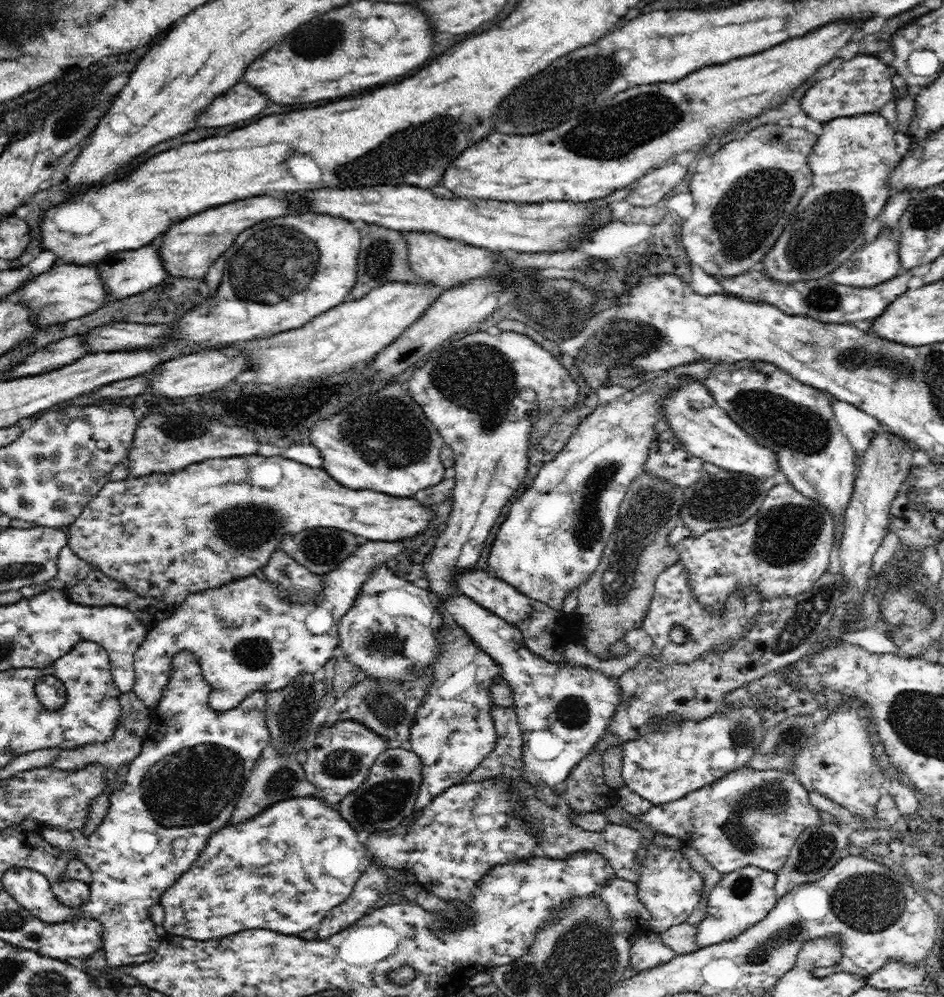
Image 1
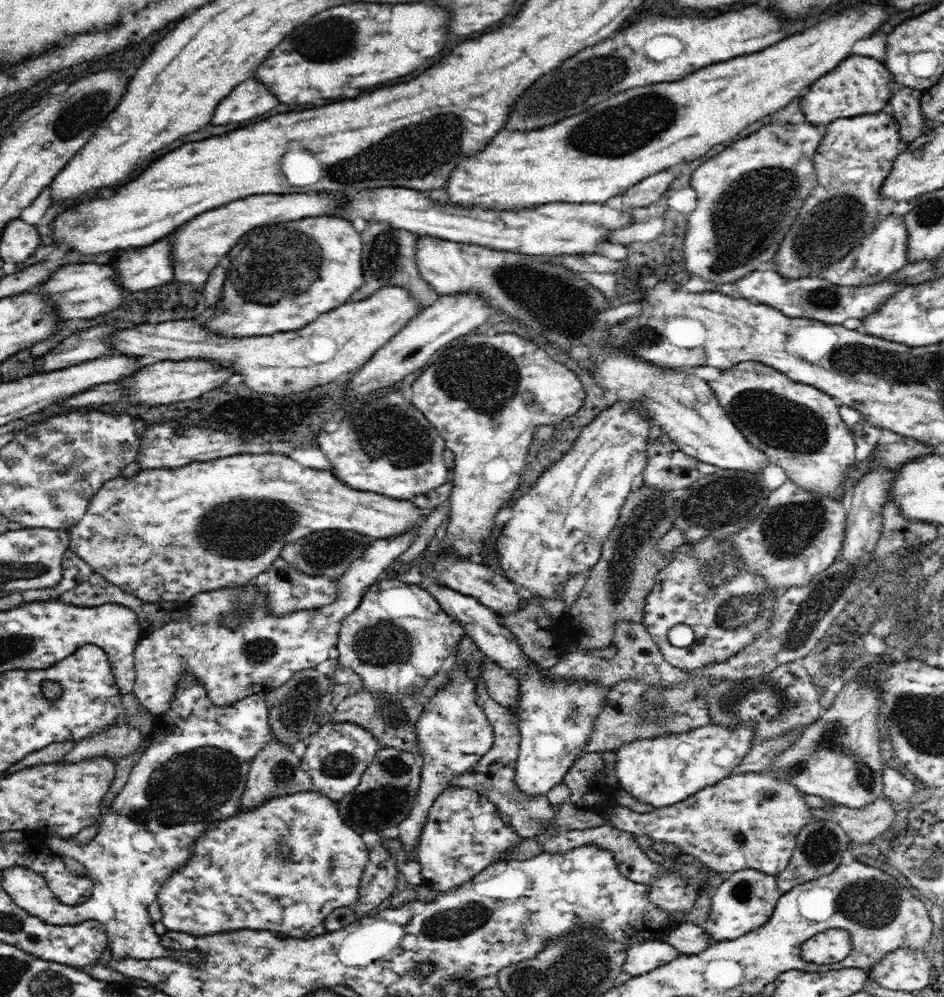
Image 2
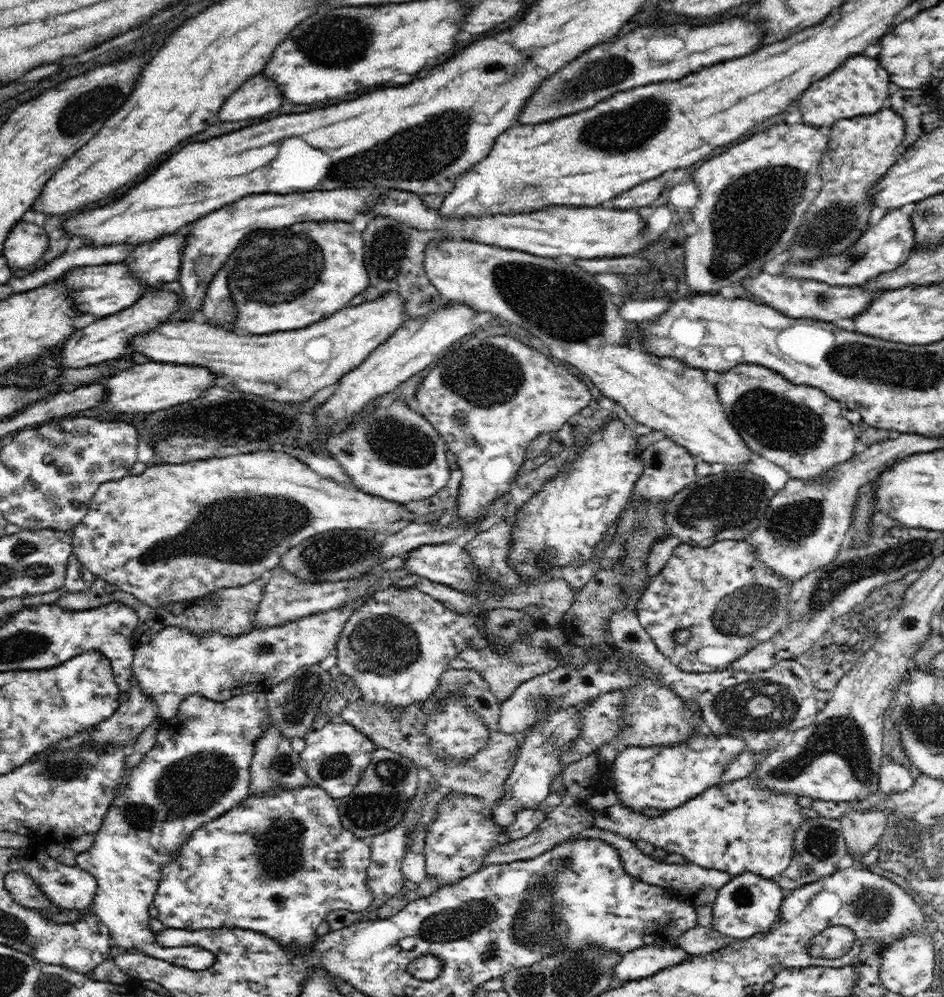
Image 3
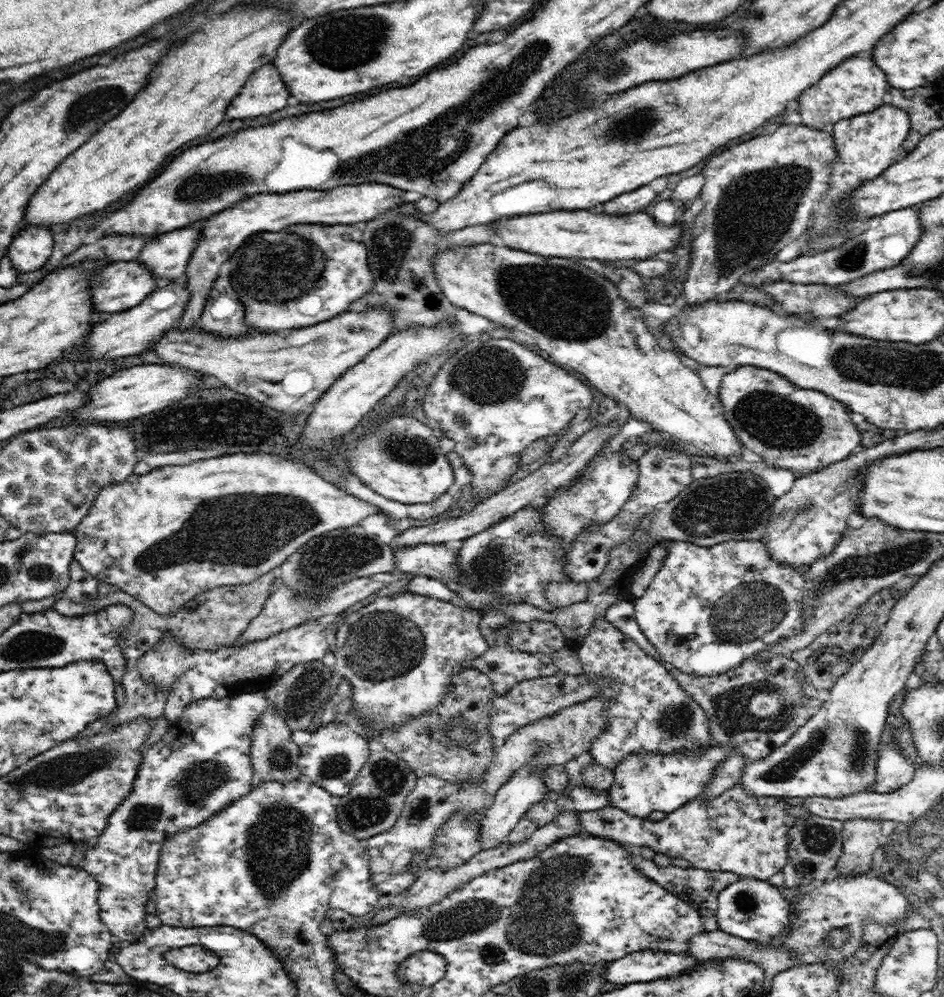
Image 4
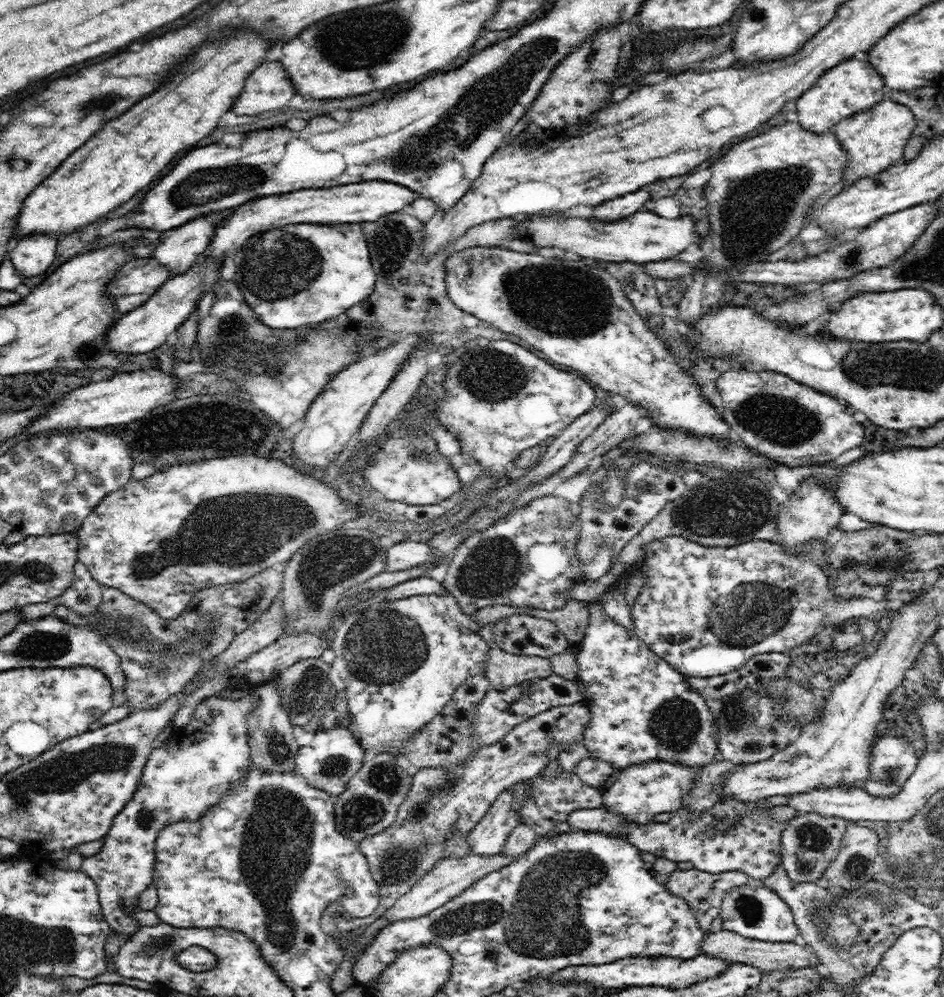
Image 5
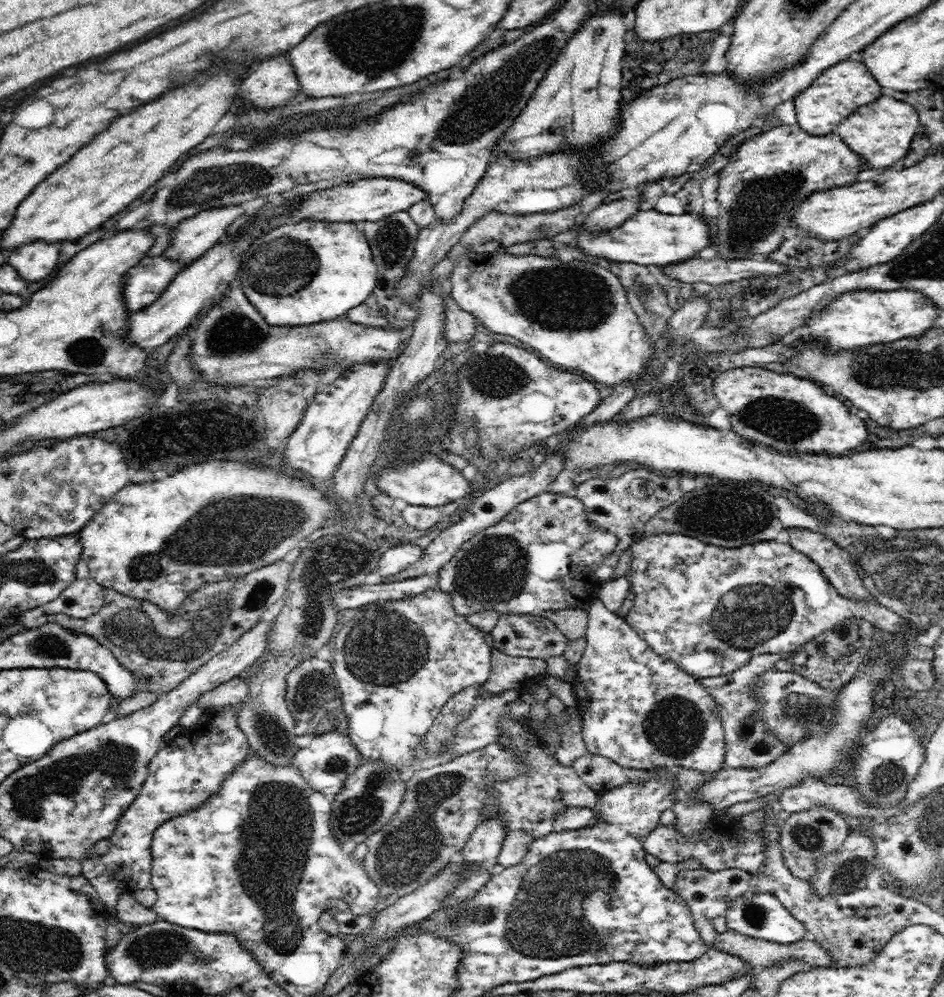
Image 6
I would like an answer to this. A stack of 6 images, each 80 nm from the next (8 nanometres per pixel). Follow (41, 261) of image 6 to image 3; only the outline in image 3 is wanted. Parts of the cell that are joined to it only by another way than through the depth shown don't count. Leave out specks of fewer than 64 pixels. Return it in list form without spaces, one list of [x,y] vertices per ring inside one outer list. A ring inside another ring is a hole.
[[[21,221],[16,224],[4,240],[2,248],[8,267],[22,273],[24,268],[36,264],[48,248],[48,234],[42,226]]]

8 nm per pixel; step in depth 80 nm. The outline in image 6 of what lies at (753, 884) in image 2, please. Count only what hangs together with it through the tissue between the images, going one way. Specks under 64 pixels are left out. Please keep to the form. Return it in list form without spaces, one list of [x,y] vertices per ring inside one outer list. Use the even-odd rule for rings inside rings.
[[[746,891],[740,898],[731,903],[725,918],[730,930],[750,937],[781,944],[791,944],[809,938],[804,924],[793,918],[792,914],[784,908],[784,905],[775,896],[764,892],[756,894],[752,891]]]

